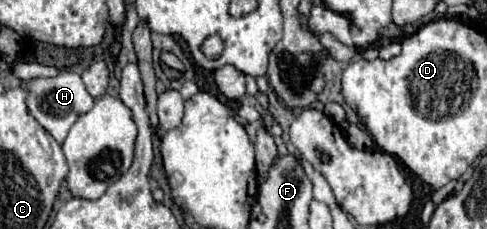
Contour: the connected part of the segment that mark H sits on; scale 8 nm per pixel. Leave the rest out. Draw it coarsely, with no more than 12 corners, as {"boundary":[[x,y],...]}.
{"boundary":[[81,76],[29,82],[29,112],[59,144],[93,108]]}

